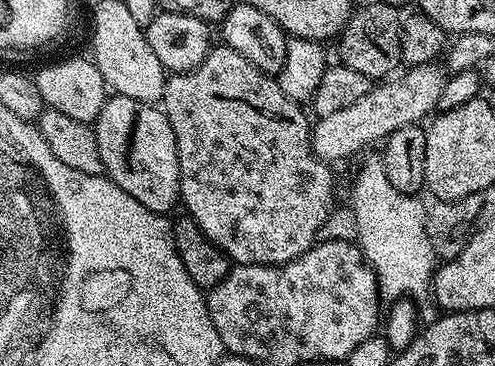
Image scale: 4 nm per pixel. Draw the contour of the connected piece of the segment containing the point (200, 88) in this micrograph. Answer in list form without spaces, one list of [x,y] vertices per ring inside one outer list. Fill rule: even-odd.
[[[225,44],[215,45],[208,52],[208,56],[204,61],[201,62],[196,68],[192,68],[188,72],[183,74],[170,74],[167,77],[166,83],[164,84],[164,92],[162,93],[162,100],[160,103],[160,109],[165,114],[168,124],[172,124],[172,132],[176,132],[176,148],[178,149],[178,155],[180,156],[180,202],[184,207],[186,205],[185,213],[190,217],[197,226],[204,232],[204,236],[208,236],[208,240],[212,240],[212,244],[216,244],[216,248],[221,250],[230,257],[231,263],[239,266],[283,266],[286,262],[296,260],[304,252],[308,252],[311,246],[315,242],[319,241],[320,235],[318,234],[322,230],[322,225],[330,218],[330,213],[334,210],[334,174],[327,163],[319,160],[314,154],[314,145],[310,143],[310,136],[312,133],[312,122],[311,119],[306,119],[306,114],[299,103],[292,101],[288,96],[284,96],[284,92],[280,92],[280,84],[278,83],[277,77],[260,72],[260,68],[256,68],[252,64],[248,64],[248,60],[244,60],[244,56],[240,56],[240,52],[236,52],[232,47]]]

